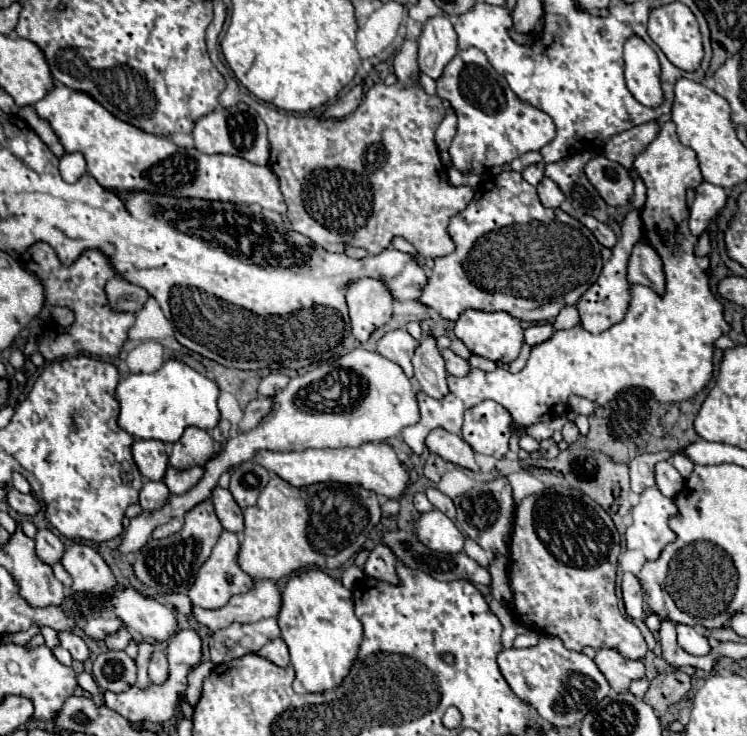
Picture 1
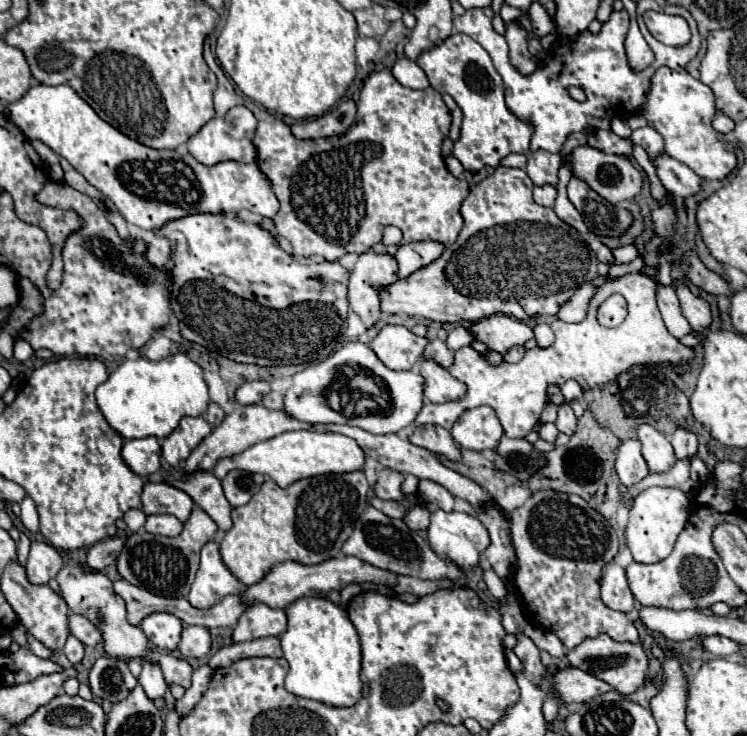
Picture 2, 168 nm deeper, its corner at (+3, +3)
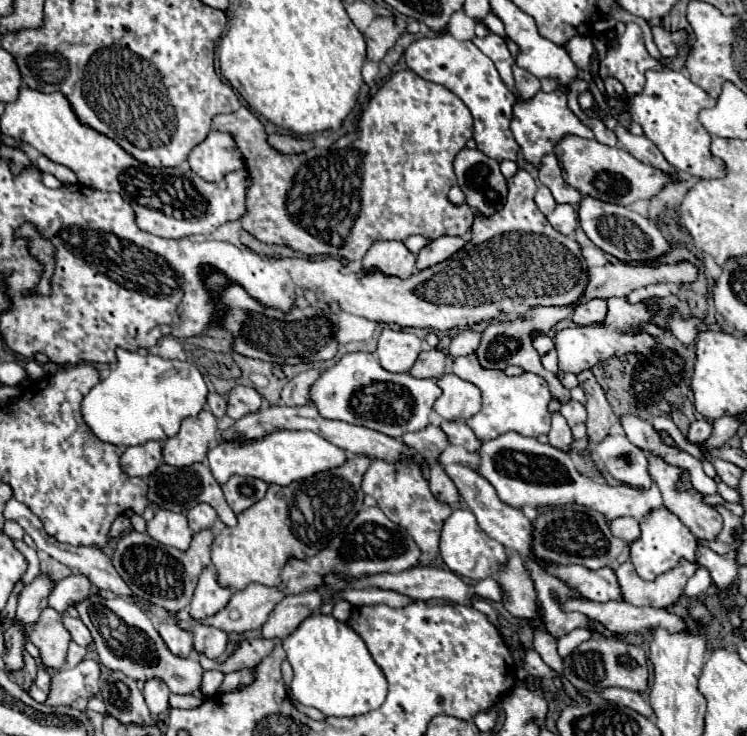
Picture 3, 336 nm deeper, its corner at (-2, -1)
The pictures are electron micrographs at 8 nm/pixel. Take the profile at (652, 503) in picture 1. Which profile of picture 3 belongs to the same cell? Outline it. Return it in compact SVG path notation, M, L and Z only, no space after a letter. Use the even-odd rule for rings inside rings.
M655 509L641 521L641 537L631 543L631 563L635 565L635 571L641 579L653 581L655 577L671 571L675 565L679 565L681 559L695 561L695 549L697 541L693 533L667 509Z

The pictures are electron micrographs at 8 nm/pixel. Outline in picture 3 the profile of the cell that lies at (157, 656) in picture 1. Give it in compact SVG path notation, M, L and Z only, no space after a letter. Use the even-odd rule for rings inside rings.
M151 679L145 683L145 689L143 689L143 697L145 697L145 703L149 707L149 711L153 715L159 715L159 713L165 713L169 709L169 699L171 691L167 689L167 685L159 679Z

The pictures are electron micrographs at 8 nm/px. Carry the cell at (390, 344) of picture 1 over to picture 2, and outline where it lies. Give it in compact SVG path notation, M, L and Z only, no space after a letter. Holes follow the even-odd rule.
M386 325L370 343L378 359L396 371L412 369L414 363L422 357L426 345L426 337L418 337L400 325Z

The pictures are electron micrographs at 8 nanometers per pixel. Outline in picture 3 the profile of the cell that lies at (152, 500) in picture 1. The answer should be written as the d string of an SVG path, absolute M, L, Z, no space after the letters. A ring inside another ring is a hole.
M199 503L195 505L189 513L187 513L187 519L189 519L189 527L197 533L197 531L203 531L203 529L213 529L213 523L219 521L215 509L211 509L211 505L207 503Z

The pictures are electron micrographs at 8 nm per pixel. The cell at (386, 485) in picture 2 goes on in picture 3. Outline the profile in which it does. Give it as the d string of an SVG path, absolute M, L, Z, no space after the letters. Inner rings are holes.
M371 461L367 473L363 475L361 489L365 495L371 495L379 509L397 525L405 527L407 533L411 533L415 545L419 545L421 557L419 565L431 565L435 557L439 555L439 537L445 519L453 513L451 505L441 505L435 501L433 493L429 491L429 485L421 473L421 467L417 463L397 461L395 465L387 461ZM443 515L443 517L441 517Z

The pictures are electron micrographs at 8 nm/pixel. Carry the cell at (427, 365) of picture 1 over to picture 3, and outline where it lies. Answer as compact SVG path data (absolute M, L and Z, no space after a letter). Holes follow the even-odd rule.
M445 373L437 385L441 387L441 397L435 401L435 411L447 421L465 421L481 409L481 393L469 381Z

